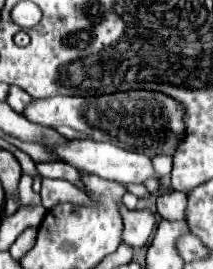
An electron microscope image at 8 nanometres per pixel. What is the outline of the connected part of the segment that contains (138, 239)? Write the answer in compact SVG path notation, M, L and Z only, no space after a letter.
M121 202L120 213L123 219L123 235L121 243L129 245L131 249L139 249L147 243L153 227L155 227L155 215L149 211L131 211Z

